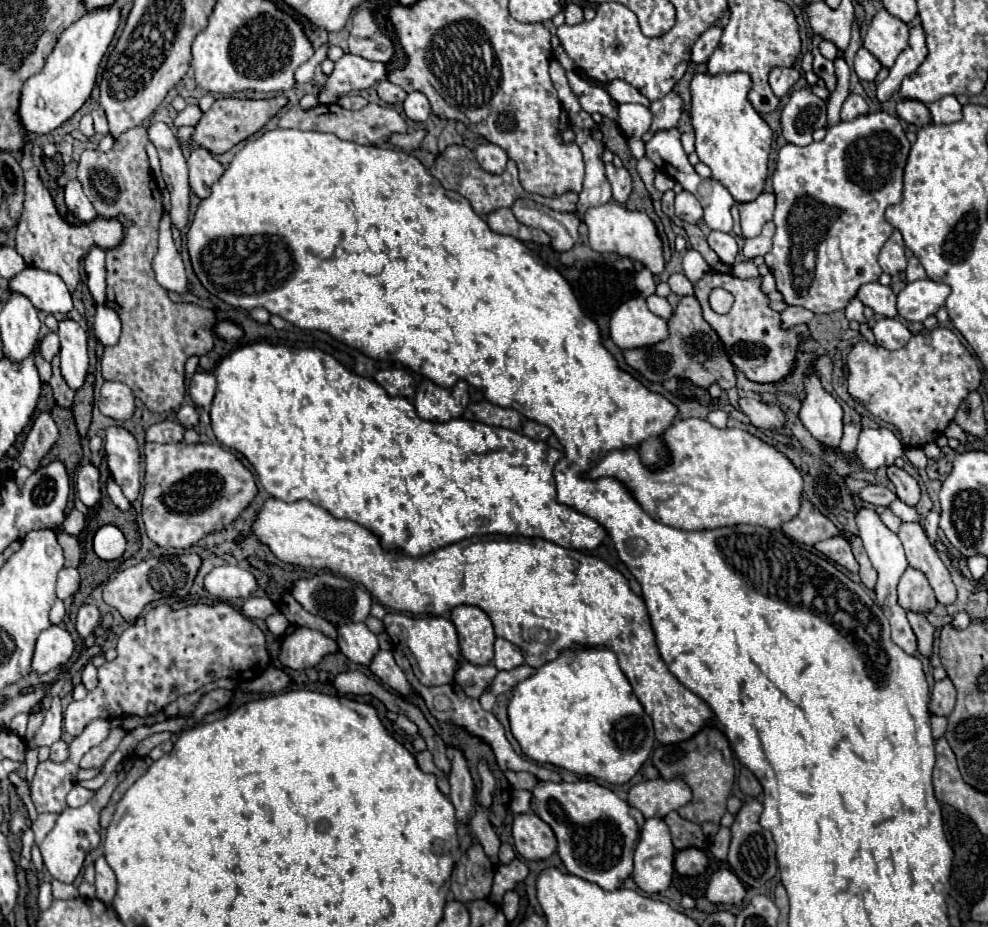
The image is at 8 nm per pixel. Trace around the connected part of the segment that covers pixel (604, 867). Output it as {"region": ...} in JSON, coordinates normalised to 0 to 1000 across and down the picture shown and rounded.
{"region":[[[601,841],[545,844],[538,852],[538,867],[565,904],[565,921],[573,939],[611,960],[623,960],[640,943],[642,913],[652,887],[648,874],[626,861],[617,850]]]}

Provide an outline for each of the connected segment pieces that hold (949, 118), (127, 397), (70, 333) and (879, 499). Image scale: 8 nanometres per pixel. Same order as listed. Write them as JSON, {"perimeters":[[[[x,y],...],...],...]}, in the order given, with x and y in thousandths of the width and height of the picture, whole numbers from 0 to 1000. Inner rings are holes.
{"perimeters":[[[[955,104],[953,108],[939,112],[939,119],[941,119],[941,125],[943,125],[945,134],[970,132],[974,127],[972,117],[974,114],[972,114],[972,110],[966,104]]],[[[105,412],[101,423],[101,444],[115,453],[130,453],[136,447],[136,425],[123,412]]],[[[75,345],[61,347],[61,386],[63,386],[63,406],[67,414],[77,423],[85,416],[89,403],[89,375],[87,358]]],[[[885,522],[872,526],[870,535],[872,535],[874,542],[879,542],[883,546],[901,546],[909,537],[901,526],[897,526],[897,524],[885,524]]]]}

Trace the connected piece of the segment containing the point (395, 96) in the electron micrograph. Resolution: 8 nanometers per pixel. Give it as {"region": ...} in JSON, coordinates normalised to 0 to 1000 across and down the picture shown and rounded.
{"region":[[[387,86],[387,88],[383,91],[383,104],[385,104],[389,110],[393,110],[393,112],[405,112],[405,110],[409,110],[409,106],[411,106],[411,97],[407,97],[405,93],[397,91],[395,86]]]}

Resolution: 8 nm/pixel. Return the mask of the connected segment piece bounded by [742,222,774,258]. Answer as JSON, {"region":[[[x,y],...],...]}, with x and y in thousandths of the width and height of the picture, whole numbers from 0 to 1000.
{"region":[[[775,239],[775,244],[771,246],[771,250],[765,257],[757,257],[753,261],[753,276],[755,278],[763,278],[763,276],[773,276],[779,272],[781,268],[781,255],[783,255],[783,239]]]}

